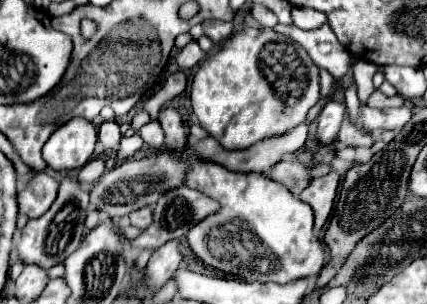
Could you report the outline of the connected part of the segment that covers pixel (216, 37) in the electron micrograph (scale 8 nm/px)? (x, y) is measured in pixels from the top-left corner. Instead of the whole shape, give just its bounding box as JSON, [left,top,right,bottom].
[203,20,233,44]

